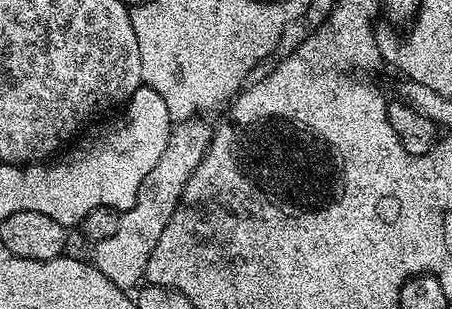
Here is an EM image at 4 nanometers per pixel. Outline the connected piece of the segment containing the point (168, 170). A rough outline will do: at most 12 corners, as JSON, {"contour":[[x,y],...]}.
{"contour":[[171,125],[115,234],[93,243],[93,266],[122,290],[145,279],[211,131]]}

